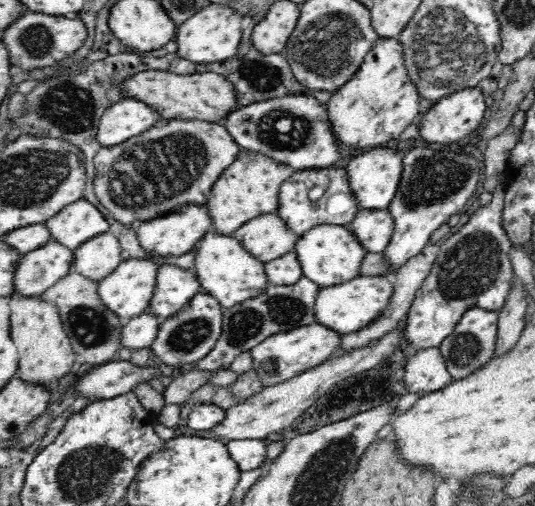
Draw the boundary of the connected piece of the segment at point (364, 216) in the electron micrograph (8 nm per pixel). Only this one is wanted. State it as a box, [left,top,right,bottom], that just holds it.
[347,208,395,252]

